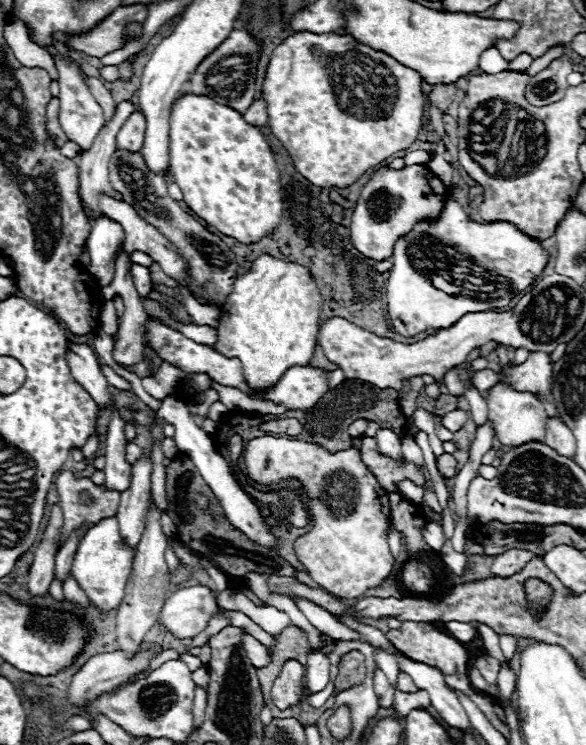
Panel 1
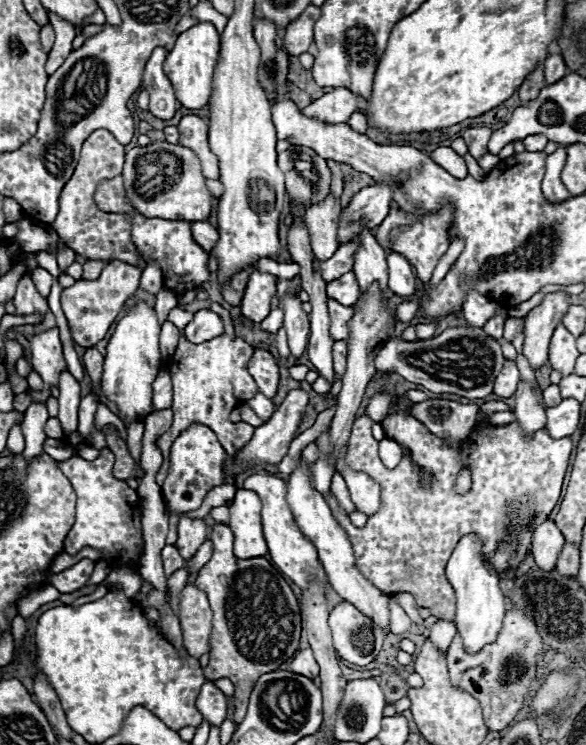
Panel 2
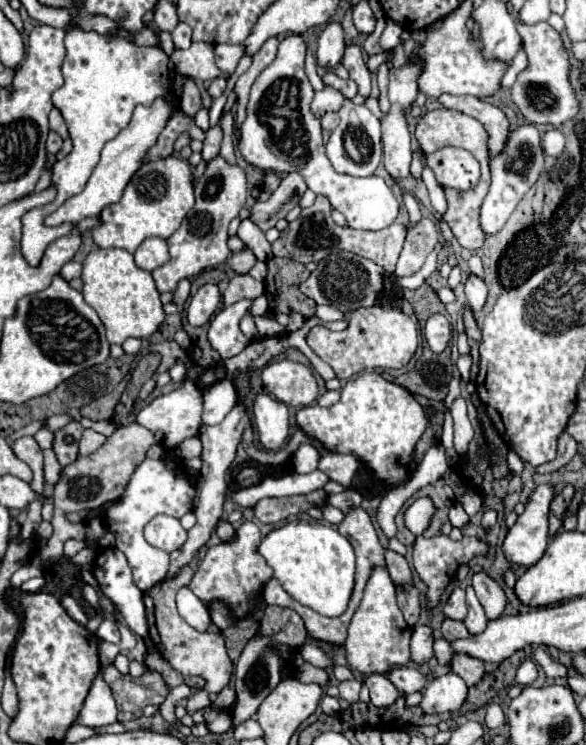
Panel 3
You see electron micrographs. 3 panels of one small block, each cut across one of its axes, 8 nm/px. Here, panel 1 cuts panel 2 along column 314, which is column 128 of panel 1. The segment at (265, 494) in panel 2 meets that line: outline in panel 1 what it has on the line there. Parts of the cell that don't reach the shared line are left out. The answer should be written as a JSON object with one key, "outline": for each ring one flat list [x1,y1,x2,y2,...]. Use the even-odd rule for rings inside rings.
{"outline":[[116,518,102,520,100,524,92,526,80,540,78,550,74,554,72,562,72,578,78,582,78,586,86,592,88,600,100,610,100,612,110,612,116,610,122,604,124,598,124,588,126,580,132,570,132,560,134,560,134,550,128,548,118,532,118,522]]}

